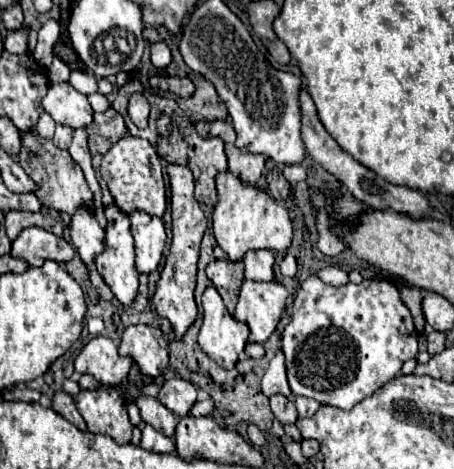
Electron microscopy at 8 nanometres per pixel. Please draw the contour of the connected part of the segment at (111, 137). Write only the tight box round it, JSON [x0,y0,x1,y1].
[88,107,128,205]

